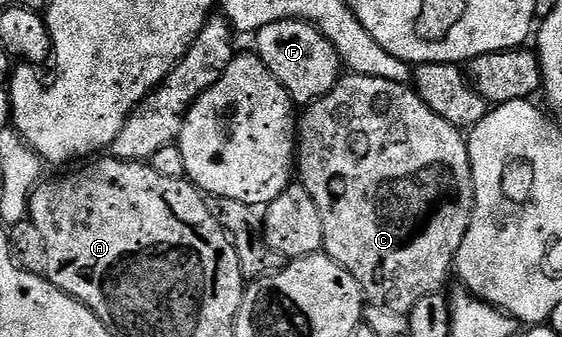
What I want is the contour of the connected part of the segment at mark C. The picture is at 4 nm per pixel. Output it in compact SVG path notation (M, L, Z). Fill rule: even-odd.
M348 73L341 76L329 93L313 101L299 114L298 181L308 192L310 199L314 199L314 207L318 207L318 215L322 215L323 252L334 258L343 269L350 271L350 275L354 275L358 287L364 292L364 300L367 304L374 307L390 307L390 311L407 314L418 299L443 290L444 276L453 272L456 252L458 247L462 247L462 239L470 227L474 200L472 168L465 134L450 123L446 123L442 115L430 111L430 107L417 95L415 88L394 83L390 79L378 79L374 75Z

